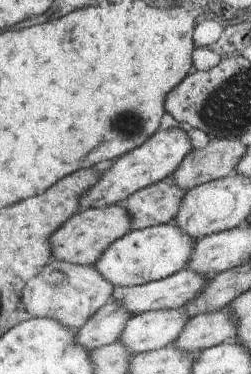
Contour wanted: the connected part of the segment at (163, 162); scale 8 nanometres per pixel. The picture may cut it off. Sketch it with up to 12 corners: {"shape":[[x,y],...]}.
{"shape":[[159,130],[117,158],[83,196],[83,210],[124,203],[166,180],[195,147]]}

